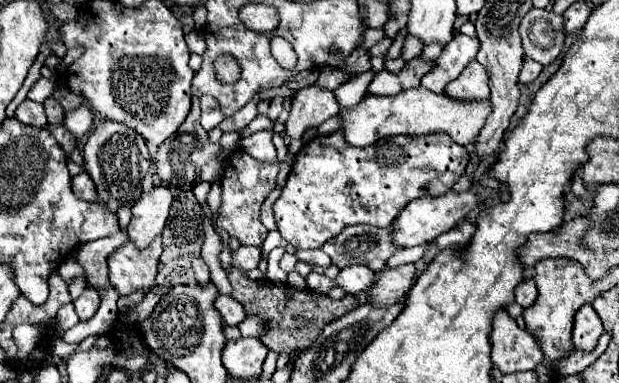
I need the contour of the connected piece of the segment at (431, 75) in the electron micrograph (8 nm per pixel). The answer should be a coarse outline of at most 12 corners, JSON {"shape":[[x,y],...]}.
{"shape":[[455,35],[421,85],[443,93],[475,59],[477,37]]}

